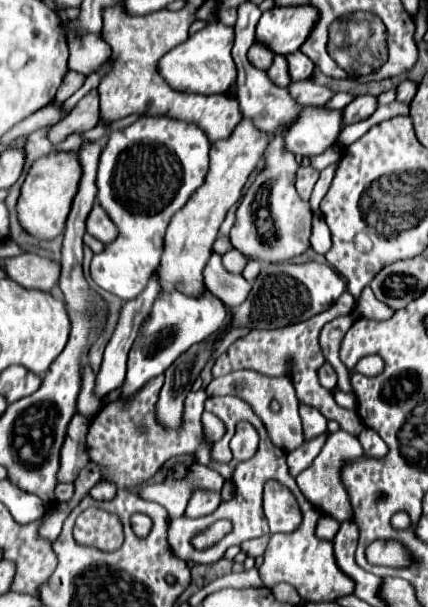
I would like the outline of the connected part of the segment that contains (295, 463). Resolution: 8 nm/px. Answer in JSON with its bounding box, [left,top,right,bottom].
[287,434,327,476]

